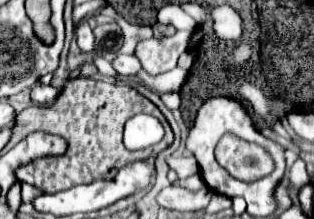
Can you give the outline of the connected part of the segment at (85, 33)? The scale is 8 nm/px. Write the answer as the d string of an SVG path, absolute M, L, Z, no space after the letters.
M82 19L79 22L76 33L77 33L77 43L81 51L94 52L96 49L95 37L94 37L93 31L90 28L87 20Z

